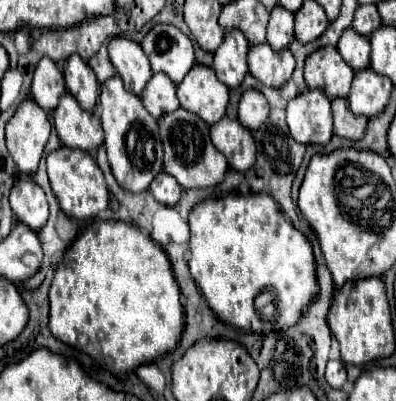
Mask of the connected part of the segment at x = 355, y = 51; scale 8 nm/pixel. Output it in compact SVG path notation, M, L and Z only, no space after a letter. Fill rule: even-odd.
M346 28L338 40L338 52L342 54L344 62L352 68L352 70L360 70L360 68L368 68L370 64L370 42L366 36L354 32L354 28Z

